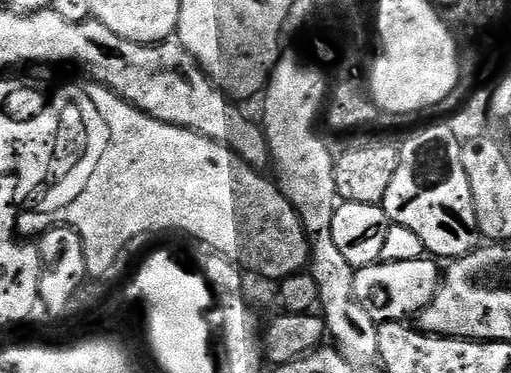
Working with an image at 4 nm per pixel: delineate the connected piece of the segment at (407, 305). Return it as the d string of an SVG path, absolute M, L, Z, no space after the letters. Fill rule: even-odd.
M418 257L412 261L384 261L382 259L373 265L365 265L355 270L355 298L369 311L369 315L375 322L381 321L403 321L414 318L420 310L431 301L433 295L439 290L441 280L440 266L435 266L434 260Z

